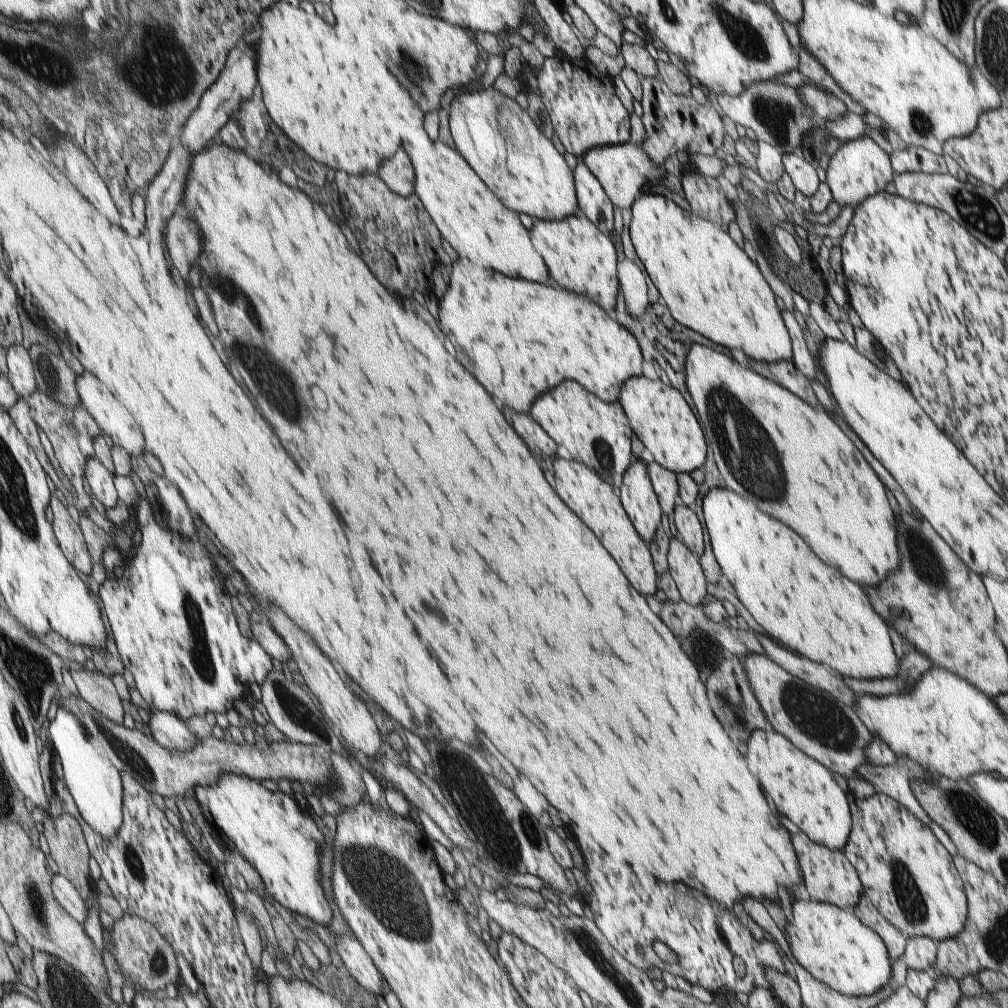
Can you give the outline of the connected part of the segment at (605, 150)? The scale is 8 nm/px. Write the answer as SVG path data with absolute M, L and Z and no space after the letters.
M624 143L596 147L584 153L580 162L590 169L591 174L602 185L604 192L616 208L631 208L633 202L651 185L662 185L672 193L676 192L682 197L685 196L680 178L669 174L664 167L657 167L640 146Z

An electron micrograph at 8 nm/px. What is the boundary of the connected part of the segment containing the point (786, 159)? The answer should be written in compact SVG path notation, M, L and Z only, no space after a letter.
M799 153L783 155L783 165L788 172L796 191L810 198L821 183L816 169Z

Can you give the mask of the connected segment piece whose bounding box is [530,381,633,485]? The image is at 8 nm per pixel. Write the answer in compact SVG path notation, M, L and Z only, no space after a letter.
M562 381L540 395L530 409L530 416L553 439L564 446L576 462L591 468L608 484L621 483L632 462L632 430L619 401L608 403L576 381Z

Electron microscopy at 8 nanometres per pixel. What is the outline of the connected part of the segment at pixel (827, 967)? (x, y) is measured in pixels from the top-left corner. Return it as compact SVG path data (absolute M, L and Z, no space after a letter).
M794 899L792 922L788 924L785 930L792 957L816 980L823 982L832 990L849 997L869 997L888 984L888 980L892 976L888 949L876 932L858 920L853 909L842 910L830 903L819 903L812 899L809 902Z

